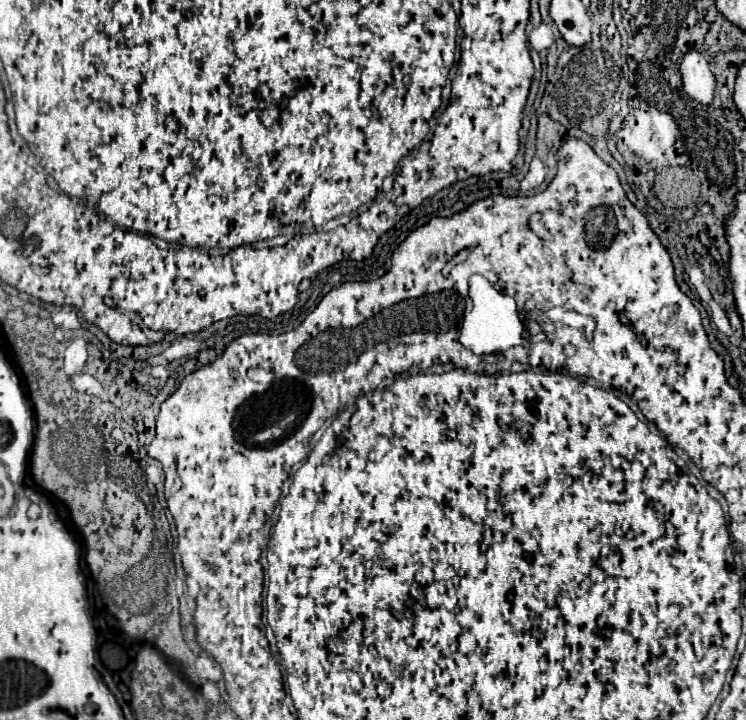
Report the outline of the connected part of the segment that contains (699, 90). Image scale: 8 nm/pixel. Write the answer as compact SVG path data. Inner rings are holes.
M691 50L683 56L681 78L683 90L691 100L699 104L711 104L715 94L715 76L709 68L709 62L697 50Z

